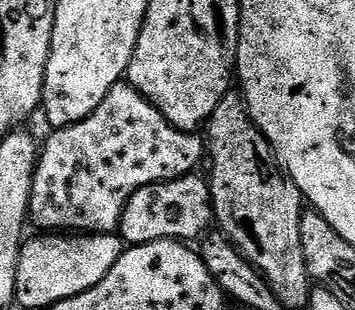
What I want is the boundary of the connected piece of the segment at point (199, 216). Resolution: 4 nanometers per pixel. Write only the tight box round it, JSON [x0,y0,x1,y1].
[118,172,214,246]

